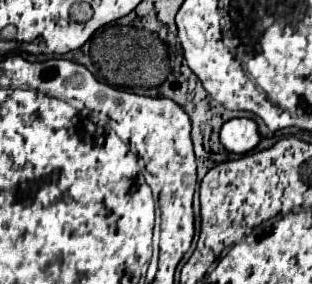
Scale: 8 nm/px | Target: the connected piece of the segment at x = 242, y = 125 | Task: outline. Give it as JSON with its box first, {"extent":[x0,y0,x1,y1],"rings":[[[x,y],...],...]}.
{"extent":[220,119,260,155],"rings":[[[230,119],[220,129],[220,141],[222,147],[230,153],[244,155],[250,149],[254,149],[260,141],[258,127],[252,119]]]}

